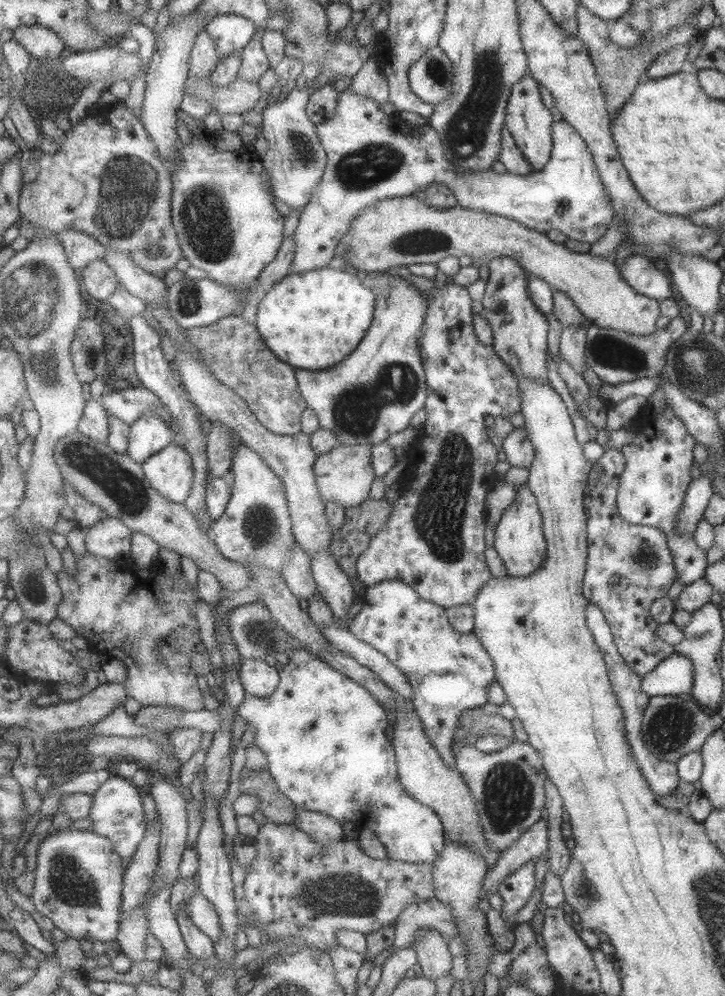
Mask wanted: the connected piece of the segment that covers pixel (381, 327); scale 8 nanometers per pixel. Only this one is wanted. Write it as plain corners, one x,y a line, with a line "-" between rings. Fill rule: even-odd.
387,273
368,281
377,294
376,316
372,329
365,335
361,345
340,364
326,370
298,369
297,381
308,409
313,410
321,426
333,430
342,444
360,442
379,444
391,438
392,434
403,432
411,427
411,420
419,410
425,409
429,388
423,352
420,346
423,338
425,318
429,310
427,295
415,288
415,284
397,275

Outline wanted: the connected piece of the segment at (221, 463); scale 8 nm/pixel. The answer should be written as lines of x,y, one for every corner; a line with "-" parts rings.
217,420
211,422
211,425
207,441
208,482
231,475
235,458
233,454
237,452
239,444
243,444
243,440
239,441
239,436
225,423

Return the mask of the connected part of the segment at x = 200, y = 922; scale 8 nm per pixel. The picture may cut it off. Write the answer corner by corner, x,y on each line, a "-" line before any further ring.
195,894
187,903
187,911
199,929
208,934
215,943
221,941
223,933
221,933
220,914
217,913
216,906
204,895

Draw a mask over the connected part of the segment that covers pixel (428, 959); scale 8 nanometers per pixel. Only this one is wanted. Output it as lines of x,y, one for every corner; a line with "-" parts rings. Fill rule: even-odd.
429,929
413,947
418,953
418,963
427,978
437,980
451,973
454,957
449,952
447,936
435,929

